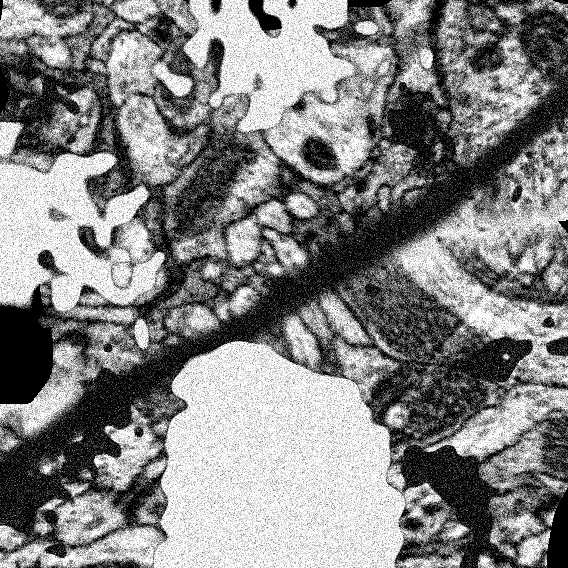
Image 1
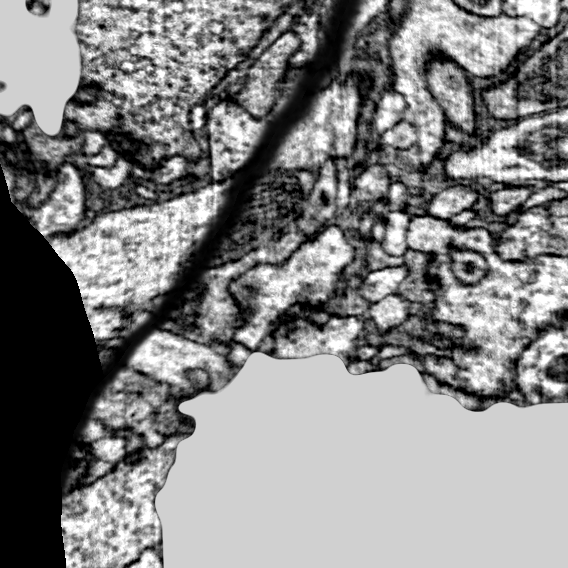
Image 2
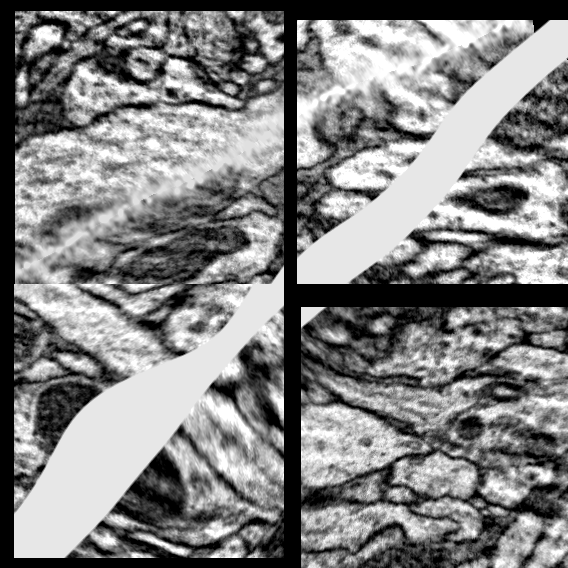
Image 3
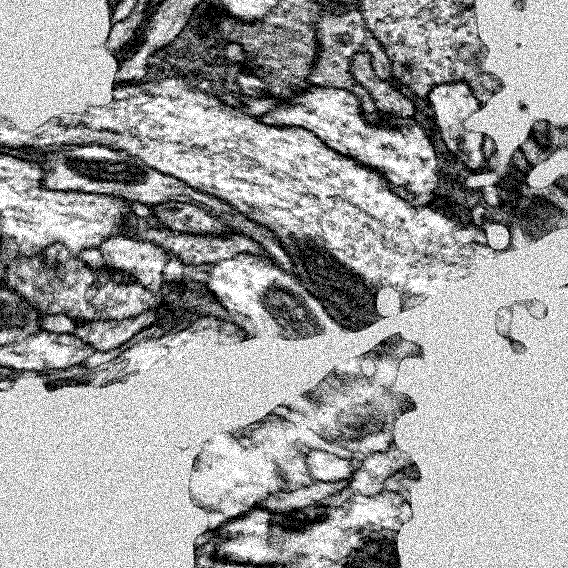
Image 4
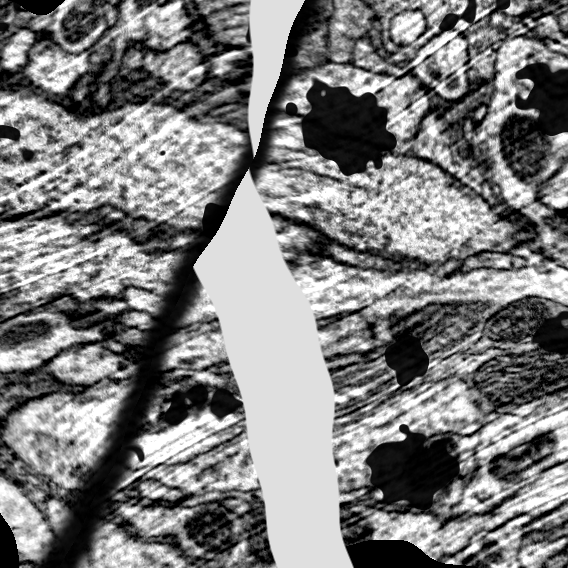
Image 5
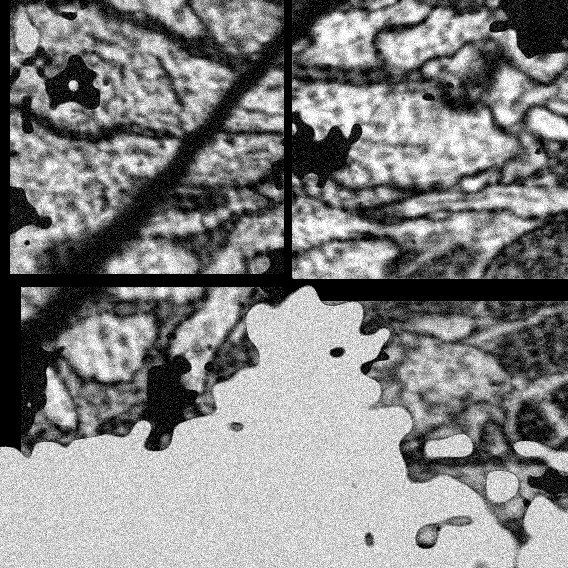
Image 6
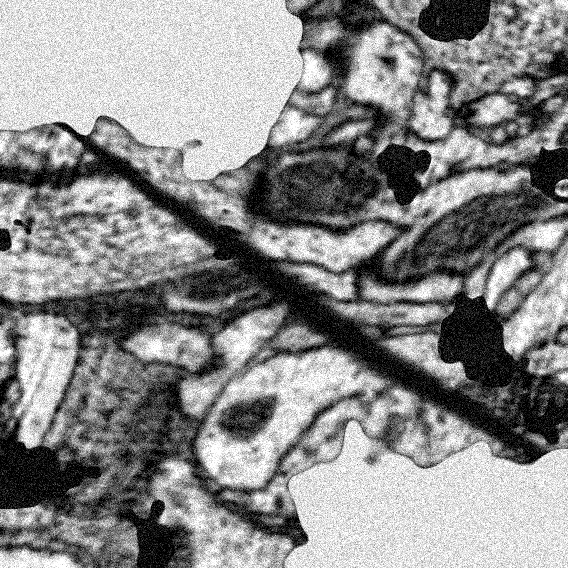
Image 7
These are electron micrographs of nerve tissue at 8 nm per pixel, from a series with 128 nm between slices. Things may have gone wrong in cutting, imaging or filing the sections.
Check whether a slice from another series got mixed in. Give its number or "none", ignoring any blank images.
none

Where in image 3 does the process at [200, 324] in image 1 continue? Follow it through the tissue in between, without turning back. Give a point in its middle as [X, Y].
[343, 205]

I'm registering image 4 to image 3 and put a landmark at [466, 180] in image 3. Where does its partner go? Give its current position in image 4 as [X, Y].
[94, 153]

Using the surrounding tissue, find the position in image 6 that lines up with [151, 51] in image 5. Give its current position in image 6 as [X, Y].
[198, 0]

